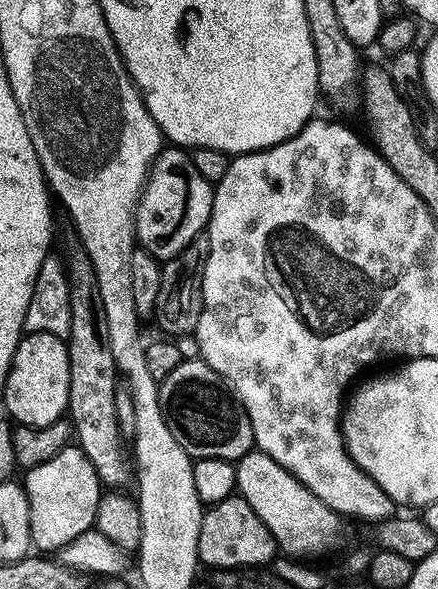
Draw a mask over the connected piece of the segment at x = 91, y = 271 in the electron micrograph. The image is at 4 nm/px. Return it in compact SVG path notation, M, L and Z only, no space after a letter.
M77 249L70 259L67 259L65 263L65 271L69 275L69 288L71 289L71 329L69 330L69 338L67 340L69 344L69 364L71 365L71 389L69 390L69 409L67 412L67 418L70 423L73 424L73 434L75 436L76 446L81 448L88 459L91 461L91 465L95 465L95 473L101 478L102 484L109 489L121 489L126 485L125 482L130 482L131 479L131 459L127 454L127 443L123 438L123 432L119 425L119 417L115 413L115 397L119 390L119 376L117 373L117 366L115 365L115 357L111 357L111 340L107 337L107 325L105 324L105 317L101 313L101 308L97 301L97 282L95 281L95 269L91 265L89 258L85 256L85 252Z

